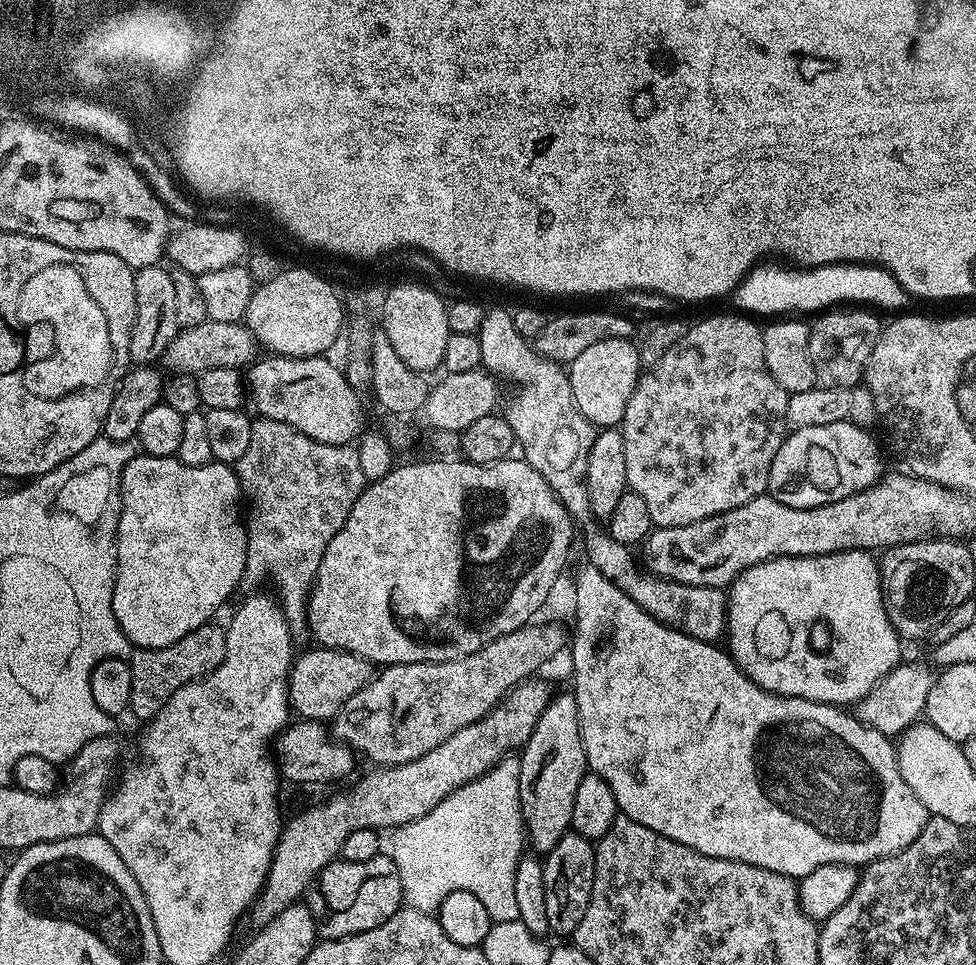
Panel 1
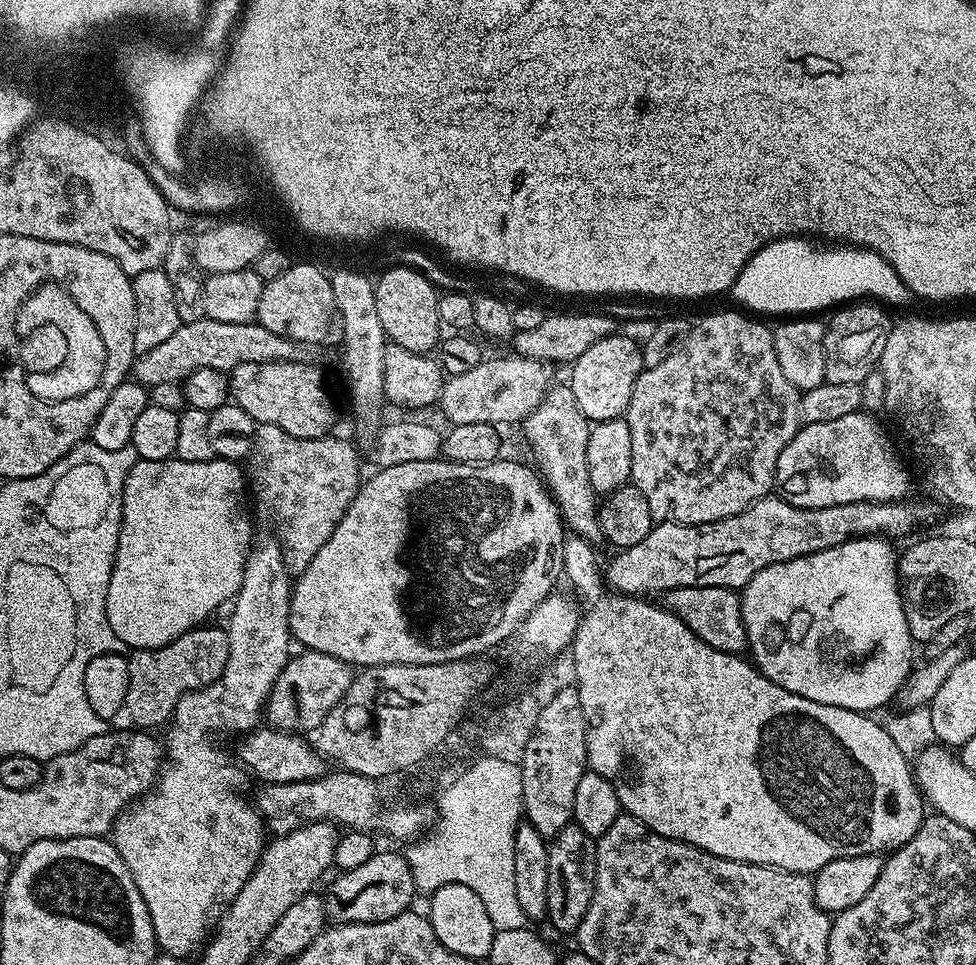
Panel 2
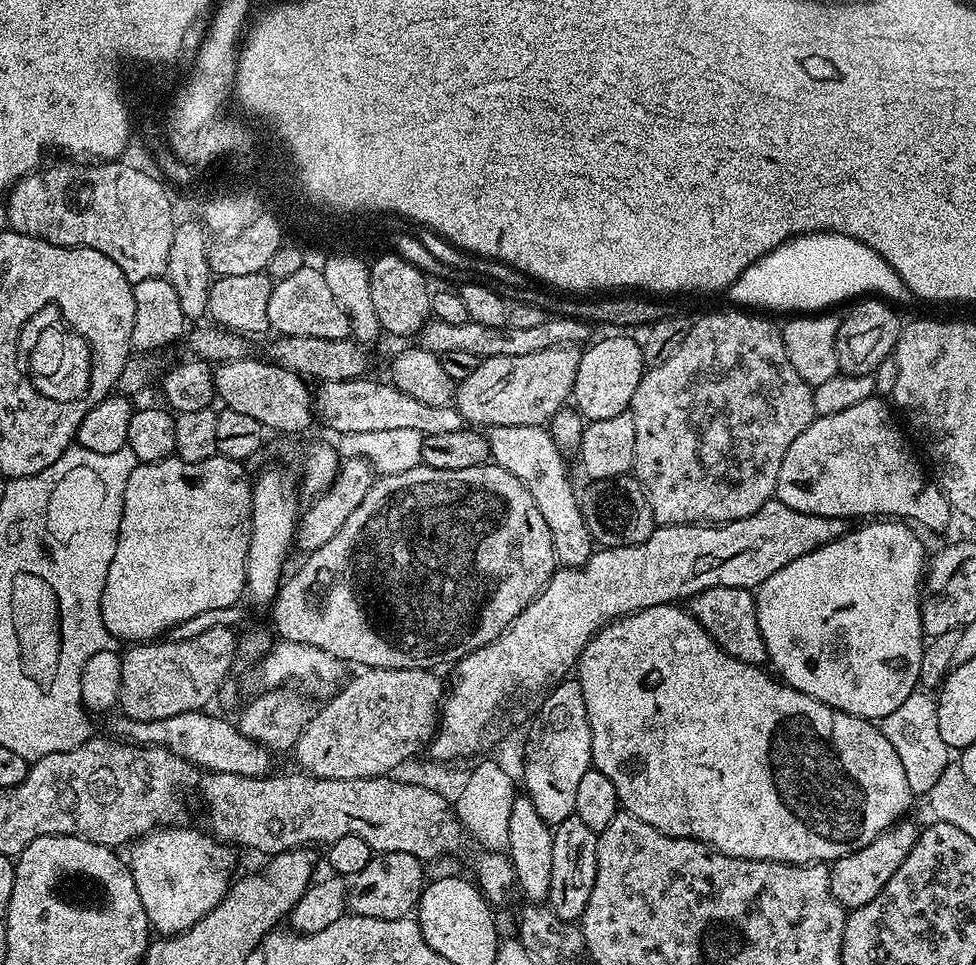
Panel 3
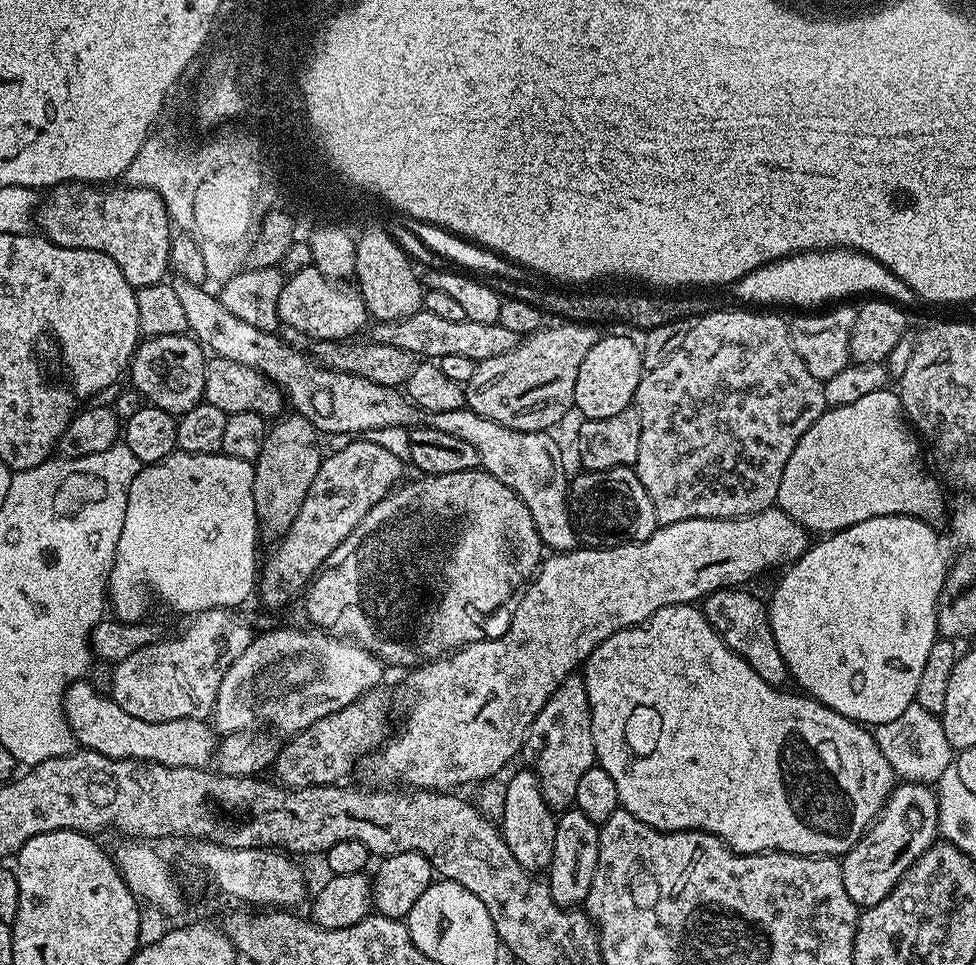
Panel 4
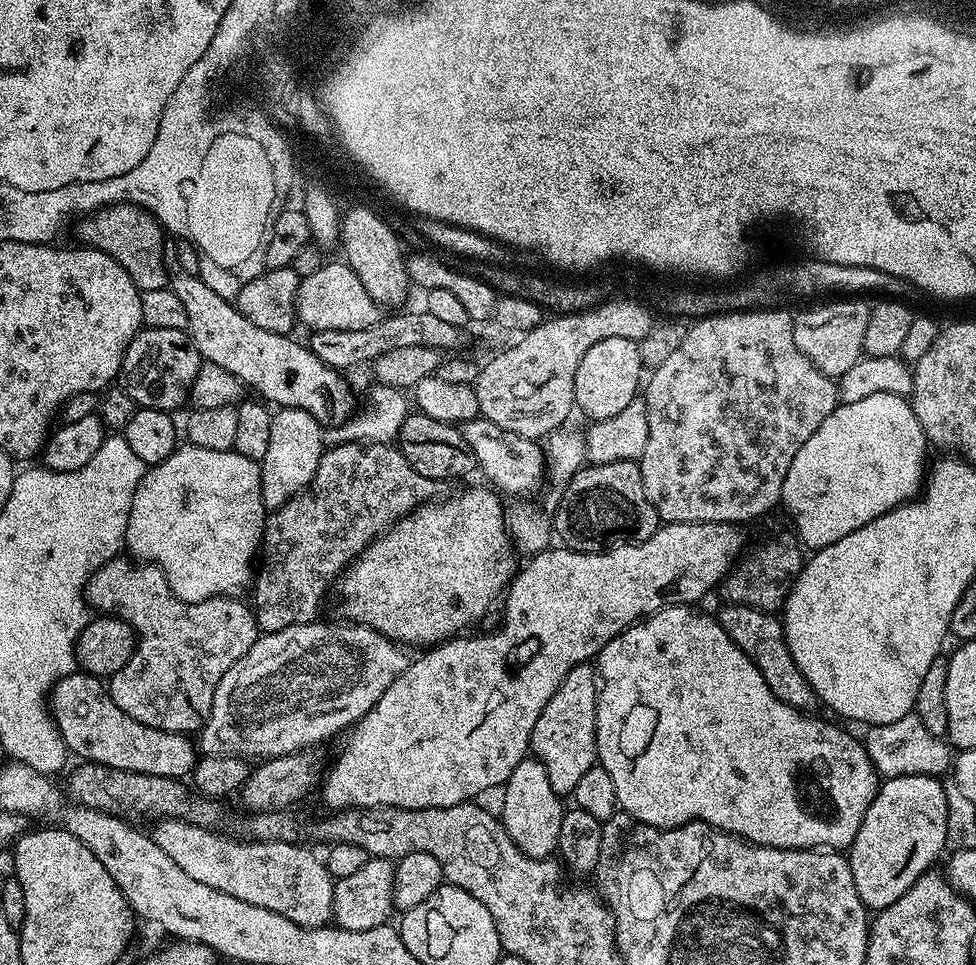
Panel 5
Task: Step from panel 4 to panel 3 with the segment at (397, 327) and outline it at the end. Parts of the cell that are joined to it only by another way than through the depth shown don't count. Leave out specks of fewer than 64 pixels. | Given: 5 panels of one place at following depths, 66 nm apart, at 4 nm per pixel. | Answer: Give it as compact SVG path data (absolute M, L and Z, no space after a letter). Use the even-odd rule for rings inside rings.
M564 316L545 318L542 326L533 327L510 326L507 323L502 326L486 326L470 319L462 326L450 326L450 322L432 318L422 326L418 334L418 344L439 357L446 355L450 350L467 350L470 354L479 356L481 360L503 356L518 358L518 354L538 354L538 350L550 350L557 346L583 345L589 339L588 330L589 325L582 320Z

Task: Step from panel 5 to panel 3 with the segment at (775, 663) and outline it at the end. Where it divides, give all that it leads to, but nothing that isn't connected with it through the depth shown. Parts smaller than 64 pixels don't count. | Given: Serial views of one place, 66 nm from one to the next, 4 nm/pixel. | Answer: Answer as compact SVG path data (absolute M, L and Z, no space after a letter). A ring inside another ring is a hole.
M714 586L691 597L686 604L687 611L714 638L714 642L726 654L738 658L747 664L764 666L768 664L766 642L758 626L755 595L747 588L734 586Z

